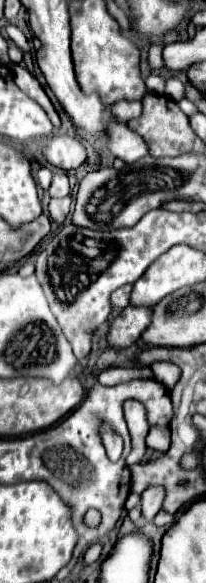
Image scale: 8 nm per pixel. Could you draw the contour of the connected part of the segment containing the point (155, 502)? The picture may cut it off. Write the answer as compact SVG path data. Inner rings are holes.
M149 487L141 493L141 515L145 521L153 521L155 513L161 509L163 491L159 487Z

